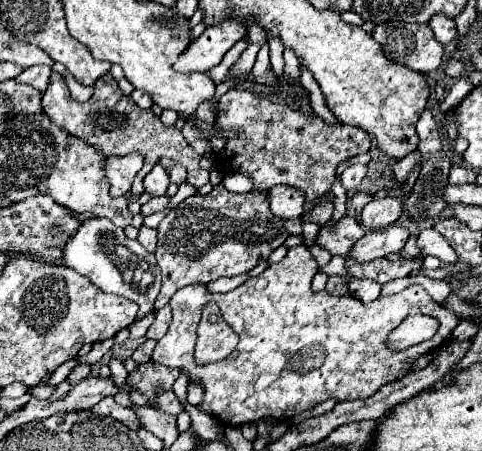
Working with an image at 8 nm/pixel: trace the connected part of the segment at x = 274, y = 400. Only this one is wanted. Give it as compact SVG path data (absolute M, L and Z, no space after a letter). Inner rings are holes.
M298 245L298 247L288 249L286 257L284 257L280 263L270 265L270 267L268 267L266 271L262 271L258 277L250 277L248 281L244 281L244 283L242 283L240 287L236 287L234 291L228 291L228 293L210 293L210 291L206 291L204 285L188 285L188 287L184 287L184 289L178 289L178 291L174 293L174 297L170 299L170 307L172 307L174 319L172 319L172 323L170 323L168 333L156 343L152 361L158 361L158 363L162 363L162 365L166 365L166 367L180 367L180 369L184 369L184 371L188 373L190 383L196 383L196 385L200 385L200 387L204 389L204 399L202 399L202 403L200 403L196 409L200 409L200 411L206 413L206 415L216 417L216 419L222 421L224 425L244 425L244 423L250 423L250 421L260 421L260 419L270 417L270 415L272 415L274 419L292 419L294 415L298 415L298 413L302 413L302 411L308 411L308 409L312 409L314 405L318 405L318 403L322 403L322 401L326 401L326 399L330 399L330 397L336 397L338 401L344 401L344 399L368 399L370 395L374 395L374 393L376 393L382 385L386 385L388 381L394 381L394 379L402 377L404 371L408 371L408 369L406 369L406 367L408 367L408 365L406 365L408 359L416 359L418 355L424 355L424 353L428 353L428 351L432 351L432 349L438 349L438 347L448 339L448 335L452 333L452 329L454 329L454 327L458 325L458 321L460 321L458 315L454 315L452 311L446 311L446 307L442 307L440 303L436 303L436 301L424 291L422 285L410 285L410 287L406 287L404 291L400 291L400 293L396 293L396 295L378 297L378 299L374 299L374 301L370 301L370 303L362 303L360 299L352 297L350 293L346 293L346 295L342 295L342 297L330 295L328 291L314 293L314 291L310 289L310 281L312 281L312 277L316 275L316 271L318 271L318 265L316 265L316 259L312 257L310 249L304 247L304 245ZM206 301L216 301L216 303L218 303L224 321L226 321L226 323L240 335L240 343L238 343L238 347L236 347L226 359L222 359L222 361L214 361L214 363L210 363L210 365L202 365L202 367L198 367L198 365L194 363L194 345L196 345L196 337L198 337L198 335L196 335L196 329L198 329L200 315L202 315L202 307L204 307ZM412 313L424 313L424 315L438 317L440 327L438 327L436 335L434 335L432 339L420 343L420 345L414 345L414 347L406 349L406 351L390 351L390 349L386 347L386 343L388 343L388 335L390 335L390 333L392 333L392 331L394 331L406 317L408 317L408 315L412 315Z

